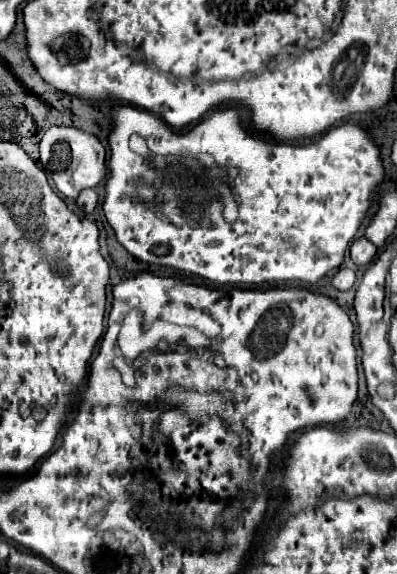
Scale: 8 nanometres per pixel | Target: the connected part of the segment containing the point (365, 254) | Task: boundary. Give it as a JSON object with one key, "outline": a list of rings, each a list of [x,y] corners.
{"outline":[[[366,238],[354,240],[354,244],[352,244],[352,248],[350,248],[352,262],[354,262],[356,266],[366,266],[366,264],[370,264],[370,262],[374,260],[376,252],[378,252],[378,248],[376,248],[372,242],[368,242]]]}

